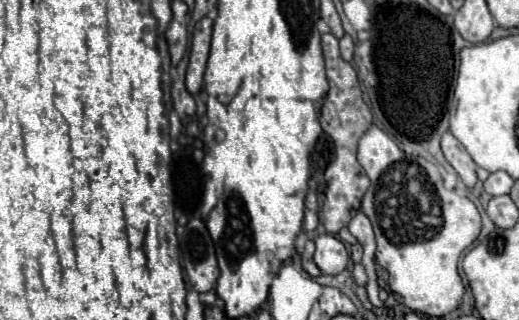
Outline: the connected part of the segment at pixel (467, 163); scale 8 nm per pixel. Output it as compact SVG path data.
M445 133L441 137L441 149L443 149L445 159L451 163L451 167L461 175L463 183L467 187L473 187L477 183L477 175L475 175L477 165L473 163L473 159L465 151L465 147L451 133Z

